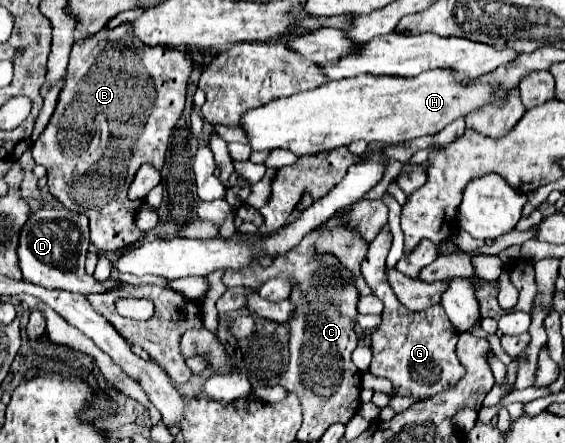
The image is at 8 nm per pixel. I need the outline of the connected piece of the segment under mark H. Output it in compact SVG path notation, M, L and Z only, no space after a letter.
M432 70L422 72L416 78L396 78L396 76L356 76L344 78L330 84L322 84L314 90L306 90L294 96L276 98L260 108L252 108L244 112L240 120L240 128L244 130L252 150L276 150L284 148L294 152L296 156L316 156L320 152L330 152L342 146L348 146L354 140L380 142L384 146L406 142L426 134L438 134L444 126L448 126L458 116L468 116L476 108L482 108L490 102L502 102L506 98L506 90L498 88L492 94L488 84L468 84L456 82L452 70Z

